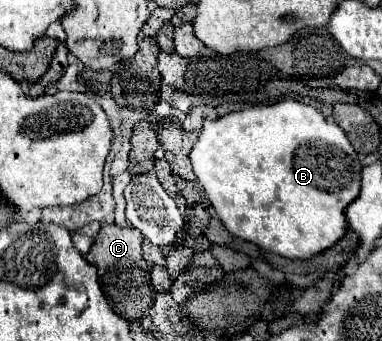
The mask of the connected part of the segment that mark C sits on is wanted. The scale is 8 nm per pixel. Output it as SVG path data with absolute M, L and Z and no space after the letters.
M105 225L93 239L91 251L85 255L85 259L99 271L99 285L103 289L107 303L129 325L141 323L145 317L149 317L149 311L153 311L155 287L151 283L151 267L141 255L141 241L143 241L141 233L137 233L137 229L133 227Z

